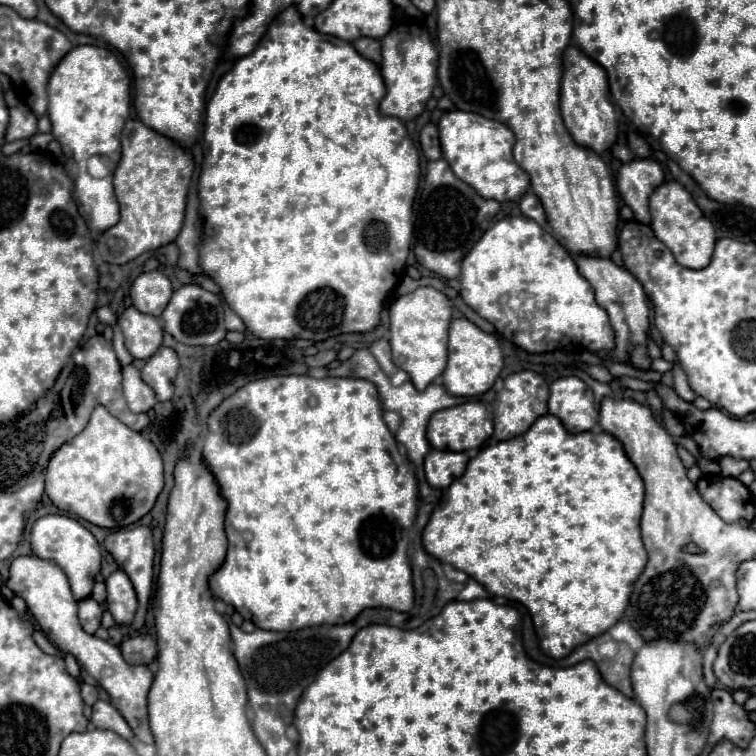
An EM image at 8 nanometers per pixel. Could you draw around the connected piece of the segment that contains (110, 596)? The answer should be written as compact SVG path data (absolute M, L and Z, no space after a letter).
M115 570L107 580L107 608L117 624L131 624L137 610L135 588L123 570Z

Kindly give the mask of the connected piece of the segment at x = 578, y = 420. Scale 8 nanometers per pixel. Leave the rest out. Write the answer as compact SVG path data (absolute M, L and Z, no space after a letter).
M565 376L549 387L547 414L557 416L569 432L587 432L597 422L591 388L577 376Z

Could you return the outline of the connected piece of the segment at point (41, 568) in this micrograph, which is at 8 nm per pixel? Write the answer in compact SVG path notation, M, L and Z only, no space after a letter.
M19 556L9 566L7 588L25 600L29 614L37 620L39 628L53 640L53 644L61 652L73 654L77 658L81 674L85 674L85 682L93 684L101 698L109 700L121 712L135 732L135 738L145 744L153 744L153 736L147 724L147 692L153 682L151 670L147 666L129 666L117 646L83 632L77 618L77 600L73 598L65 572L51 560L43 560L39 556Z

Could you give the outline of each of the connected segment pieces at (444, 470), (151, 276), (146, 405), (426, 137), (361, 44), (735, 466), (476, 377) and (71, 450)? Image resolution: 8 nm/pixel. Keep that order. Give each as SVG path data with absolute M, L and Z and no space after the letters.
M431 450L425 456L425 478L433 488L447 488L465 472L467 462L469 458L463 452Z
M143 272L141 276L135 278L131 284L131 300L133 306L149 316L159 318L161 312L165 310L165 304L169 302L171 296L171 282L167 276L161 272Z
M133 364L123 368L123 394L129 410L135 414L149 412L157 402L153 390L141 380L141 372Z
M433 122L423 126L423 130L419 134L419 142L421 142L421 150L423 150L427 160L439 160L441 158L439 134L437 134L437 126Z
M359 38L359 40L353 42L353 46L355 46L355 50L357 50L363 58L371 60L373 64L379 64L379 62L381 62L381 44L379 44L379 40Z
M721 458L719 466L721 466L721 474L731 476L731 478L737 478L741 472L749 470L747 460L735 460L735 458Z
M457 318L449 326L449 360L443 372L443 386L453 396L479 396L487 392L503 370L501 344L493 334L483 332L467 318Z
M97 406L91 414L87 428L77 434L71 442L65 442L49 460L45 474L45 494L51 502L69 514L75 514L101 528L123 528L143 518L155 504L163 490L163 460L157 448L145 440L139 432L127 428L119 418L111 416L103 406Z

